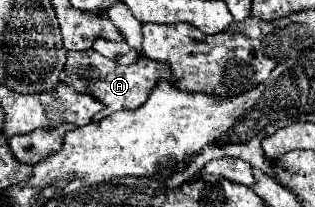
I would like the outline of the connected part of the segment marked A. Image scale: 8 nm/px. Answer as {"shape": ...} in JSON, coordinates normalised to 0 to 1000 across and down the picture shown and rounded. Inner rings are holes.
{"shape":[[[270,242],[270,251],[213,251],[213,309],[206,309],[206,396],[225,406],[244,444],[270,444],[302,464],[314,493],[333,502],[333,531],[314,541],[295,580],[308,589],[314,570],[333,570],[371,531],[422,531],[441,522],[467,493],[467,464],[486,444],[486,425],[505,406],[505,386],[537,386],[537,309],[511,309],[479,280],[441,280],[429,309],[384,319],[365,309],[359,290],[340,290],[302,242]]]}

